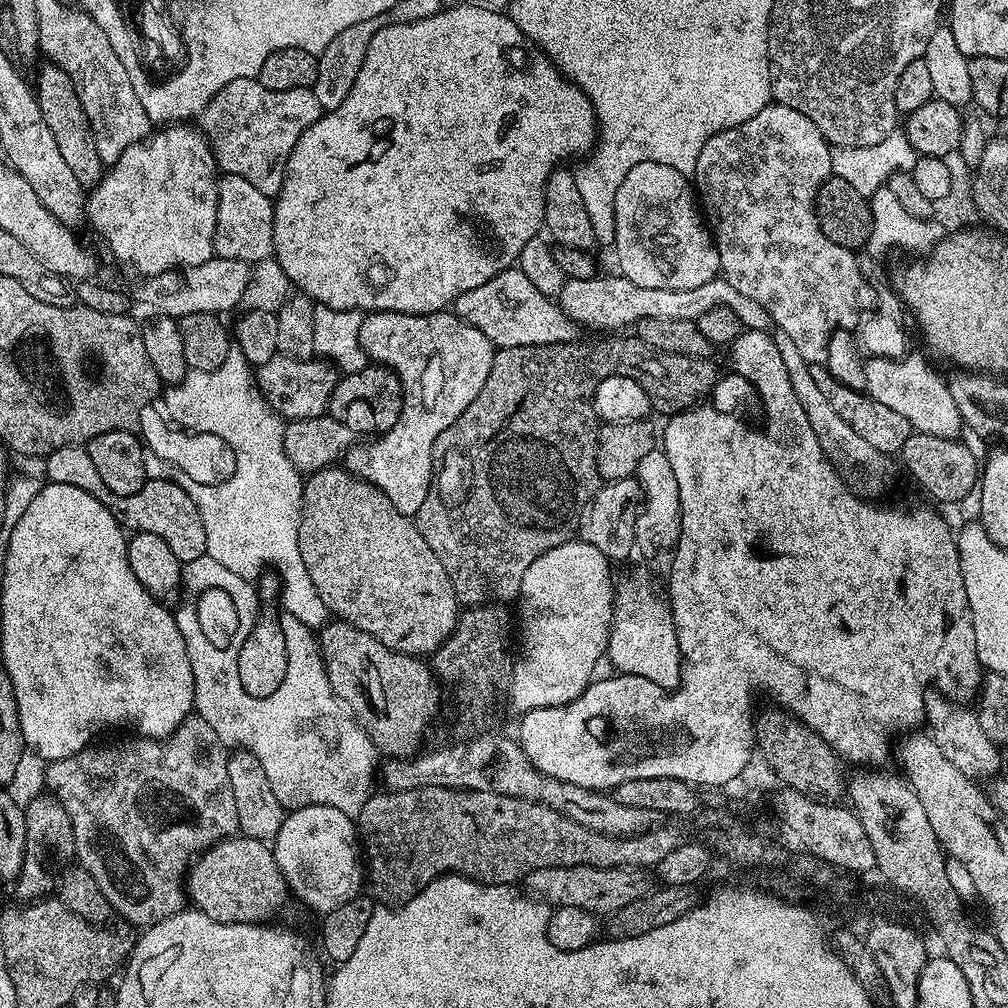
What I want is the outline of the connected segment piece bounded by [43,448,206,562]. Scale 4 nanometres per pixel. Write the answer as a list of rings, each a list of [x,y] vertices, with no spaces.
[[[69,449],[54,450],[43,461],[43,475],[47,477],[51,483],[67,484],[72,483],[82,490],[86,490],[86,494],[90,494],[94,498],[98,498],[98,502],[102,502],[114,514],[114,518],[125,529],[131,530],[133,533],[145,532],[146,534],[158,534],[158,538],[162,538],[162,542],[166,542],[166,546],[170,546],[170,550],[174,550],[174,554],[181,562],[187,562],[203,556],[206,553],[206,526],[202,526],[202,518],[198,506],[190,498],[190,494],[186,494],[186,490],[182,490],[182,486],[178,486],[174,482],[170,482],[166,478],[149,478],[144,481],[142,490],[138,490],[138,494],[114,494],[114,490],[110,490],[110,486],[106,486],[102,482],[102,478],[98,478],[98,470],[94,470],[94,462],[90,462],[90,458],[86,454],[80,454],[80,457],[72,464],[72,476],[68,476],[68,456]]]

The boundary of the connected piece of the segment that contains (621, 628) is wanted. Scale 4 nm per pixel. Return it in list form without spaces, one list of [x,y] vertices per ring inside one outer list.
[[[628,574],[615,583],[607,659],[623,675],[649,678],[660,690],[680,685],[680,647],[671,608],[653,586],[638,574]]]

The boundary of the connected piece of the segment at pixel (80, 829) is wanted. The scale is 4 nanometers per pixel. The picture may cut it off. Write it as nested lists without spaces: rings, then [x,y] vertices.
[[[190,714],[169,736],[163,740],[149,740],[147,738],[135,738],[125,744],[112,744],[109,748],[96,748],[89,746],[70,758],[51,761],[44,772],[44,780],[48,783],[47,791],[55,796],[58,802],[70,816],[70,826],[74,826],[74,842],[76,843],[76,860],[79,867],[85,868],[98,882],[98,890],[108,902],[108,907],[113,913],[120,912],[124,920],[137,924],[137,929],[143,930],[170,918],[174,914],[185,911],[186,908],[186,873],[193,863],[194,858],[201,852],[214,847],[219,840],[227,840],[229,836],[240,832],[238,822],[238,806],[234,806],[234,790],[230,790],[230,778],[228,777],[228,758],[226,745],[220,739],[219,734],[207,724],[204,719],[195,714]]]

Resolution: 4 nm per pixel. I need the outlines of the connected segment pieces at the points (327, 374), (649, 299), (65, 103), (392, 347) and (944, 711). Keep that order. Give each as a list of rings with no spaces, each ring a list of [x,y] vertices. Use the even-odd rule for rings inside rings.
[[[277,354],[255,369],[254,379],[261,396],[276,411],[277,416],[291,422],[302,418],[318,418],[327,413],[330,394],[334,394],[338,379],[338,369],[323,358]]]
[[[597,274],[585,280],[568,280],[559,294],[558,303],[564,309],[564,313],[568,315],[568,319],[573,320],[575,324],[579,324],[585,329],[620,328],[616,330],[624,330],[627,329],[624,328],[627,324],[628,327],[635,326],[638,321],[646,318],[697,320],[702,318],[702,314],[706,314],[706,310],[714,310],[715,308],[725,308],[734,314],[738,314],[738,322],[742,322],[747,331],[768,332],[770,328],[768,311],[759,302],[754,302],[754,298],[746,298],[746,294],[734,290],[734,286],[730,286],[730,282],[723,278],[705,282],[702,286],[694,286],[694,290],[658,290],[650,286],[634,286],[634,282],[630,282],[625,276],[619,274],[613,274],[613,276]]]
[[[44,62],[39,68],[40,73],[34,79],[34,91],[38,106],[42,110],[42,118],[46,118],[46,126],[50,126],[50,134],[54,134],[54,143],[62,153],[66,166],[74,170],[74,178],[78,178],[78,182],[85,189],[91,190],[100,183],[106,166],[98,154],[98,142],[86,118],[86,110],[82,110],[82,102],[78,102],[78,90],[74,90],[74,82],[70,82],[70,76],[57,64]]]
[[[448,310],[431,312],[425,316],[415,316],[405,312],[369,312],[361,319],[358,338],[362,342],[362,350],[368,356],[369,361],[385,368],[391,368],[402,382],[404,387],[404,405],[402,406],[402,414],[398,418],[398,422],[389,432],[385,432],[379,438],[376,438],[380,440],[374,441],[373,444],[364,445],[357,443],[349,448],[342,457],[342,464],[352,475],[360,477],[361,480],[368,480],[376,488],[382,489],[386,494],[386,498],[390,498],[390,502],[394,502],[394,506],[398,506],[398,510],[402,510],[402,514],[415,517],[416,511],[422,506],[422,502],[426,502],[426,494],[432,484],[432,444],[438,438],[440,431],[446,426],[450,426],[454,422],[454,418],[458,418],[458,414],[462,414],[462,410],[466,410],[466,406],[470,406],[470,402],[474,402],[474,398],[478,398],[479,392],[482,391],[482,386],[486,386],[486,377],[490,375],[490,366],[494,362],[497,349],[490,342],[490,338],[486,338],[486,334],[482,334],[482,330],[470,326],[465,320],[458,319],[456,315]]]
[[[928,690],[924,694],[924,717],[927,731],[935,740],[938,750],[942,750],[948,761],[962,770],[962,774],[973,778],[997,775],[995,772],[1000,768],[1001,749],[993,740],[986,738],[986,730],[982,730],[975,711],[948,699],[941,692]]]

